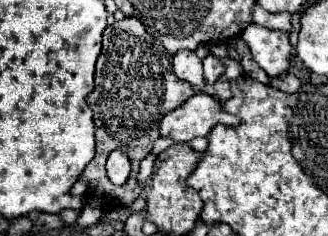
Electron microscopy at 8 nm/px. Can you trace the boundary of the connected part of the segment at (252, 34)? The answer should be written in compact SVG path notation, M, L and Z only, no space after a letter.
M250 25L242 39L252 51L254 61L268 73L268 77L286 77L290 71L290 57L294 55L286 31L274 31L260 25Z

